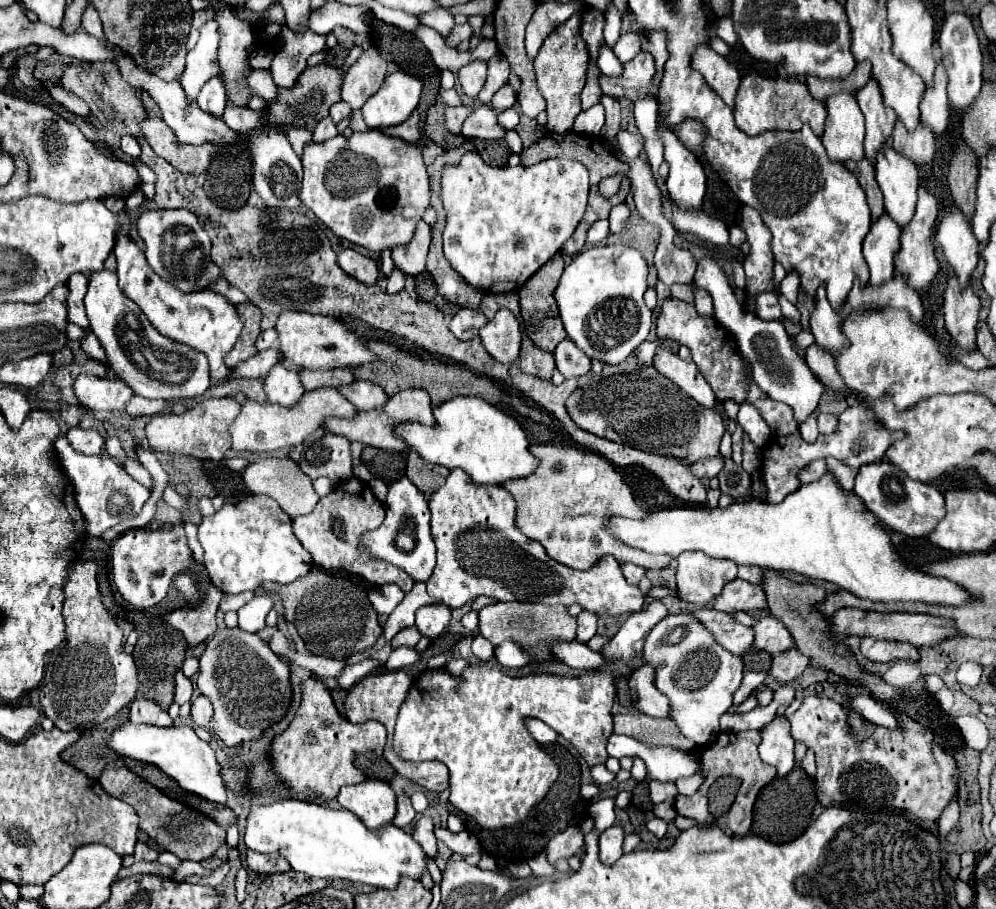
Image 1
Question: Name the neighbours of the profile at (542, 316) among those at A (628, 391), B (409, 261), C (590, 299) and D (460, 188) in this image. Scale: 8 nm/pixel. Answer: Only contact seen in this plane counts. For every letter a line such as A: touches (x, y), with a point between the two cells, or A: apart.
A: apart
B: apart
C: touches (557, 305)
D: touches (537, 271)

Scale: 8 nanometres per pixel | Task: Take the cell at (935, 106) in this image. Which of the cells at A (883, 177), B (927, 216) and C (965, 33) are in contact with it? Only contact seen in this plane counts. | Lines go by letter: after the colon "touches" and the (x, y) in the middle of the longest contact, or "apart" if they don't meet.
A: apart
B: apart
C: touches (946, 81)

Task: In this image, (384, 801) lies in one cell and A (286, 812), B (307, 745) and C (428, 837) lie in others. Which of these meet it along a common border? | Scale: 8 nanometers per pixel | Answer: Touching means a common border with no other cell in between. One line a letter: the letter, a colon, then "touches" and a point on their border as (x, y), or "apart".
A: touches (361, 818)
B: touches (348, 784)
C: apart

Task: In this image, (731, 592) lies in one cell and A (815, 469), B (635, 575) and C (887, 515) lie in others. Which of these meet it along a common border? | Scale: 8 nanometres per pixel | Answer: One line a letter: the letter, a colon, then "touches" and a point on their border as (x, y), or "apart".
A: apart
B: apart
C: apart

